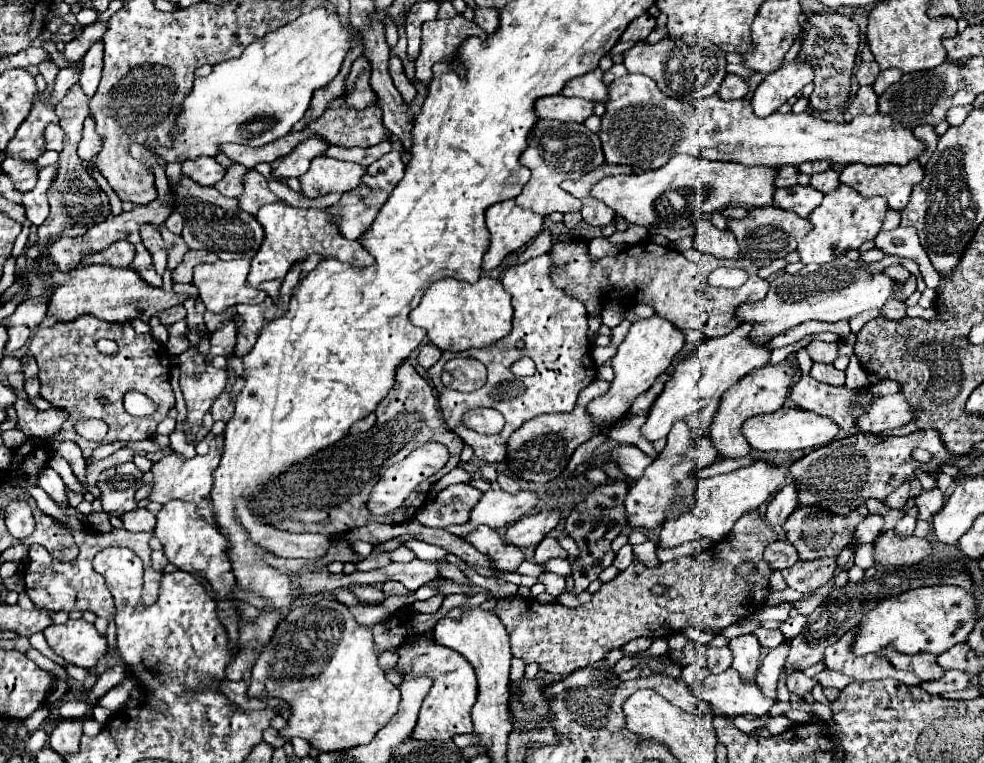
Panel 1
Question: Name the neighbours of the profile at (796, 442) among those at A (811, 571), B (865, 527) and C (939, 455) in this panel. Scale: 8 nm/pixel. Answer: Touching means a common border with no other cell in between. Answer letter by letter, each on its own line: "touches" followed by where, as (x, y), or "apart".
A: apart
B: apart
C: touches (823, 445)

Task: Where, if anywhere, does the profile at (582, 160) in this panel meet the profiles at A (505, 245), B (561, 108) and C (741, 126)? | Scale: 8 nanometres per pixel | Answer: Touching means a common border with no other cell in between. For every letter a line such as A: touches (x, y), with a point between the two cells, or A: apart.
A: touches (529, 209)
B: touches (561, 120)
C: touches (601, 147)

